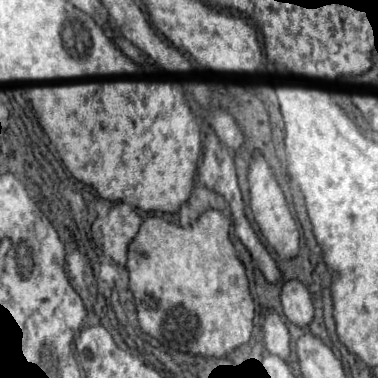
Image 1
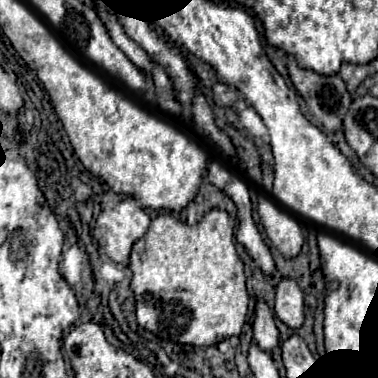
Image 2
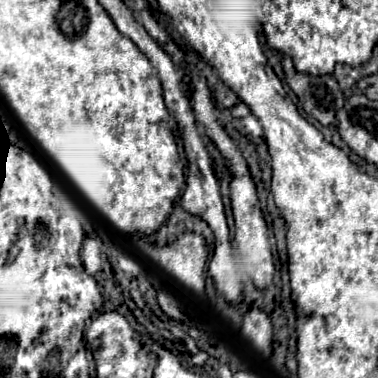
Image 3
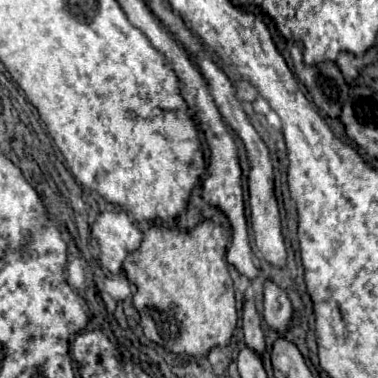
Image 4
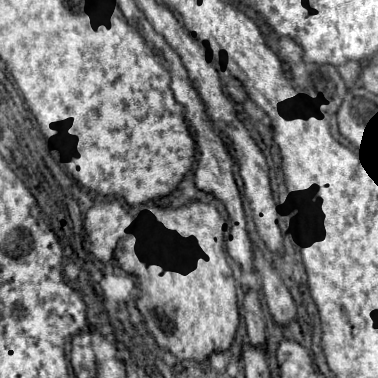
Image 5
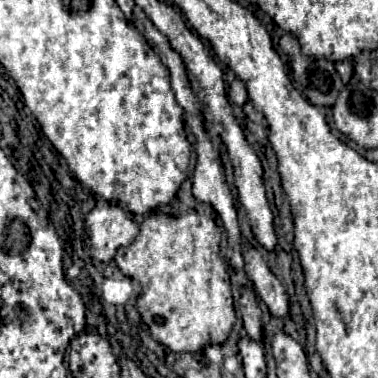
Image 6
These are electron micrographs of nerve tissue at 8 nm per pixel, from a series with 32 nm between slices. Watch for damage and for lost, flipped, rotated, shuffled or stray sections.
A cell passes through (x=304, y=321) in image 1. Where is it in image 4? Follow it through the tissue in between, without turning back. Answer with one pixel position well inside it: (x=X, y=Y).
(x=277, y=307)

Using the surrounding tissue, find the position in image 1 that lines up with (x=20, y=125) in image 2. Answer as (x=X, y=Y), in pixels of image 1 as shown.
(x=6, y=137)

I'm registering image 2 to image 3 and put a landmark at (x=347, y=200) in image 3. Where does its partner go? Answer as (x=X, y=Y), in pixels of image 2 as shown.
(x=344, y=208)

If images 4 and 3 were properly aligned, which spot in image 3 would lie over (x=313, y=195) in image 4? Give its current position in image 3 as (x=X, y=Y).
(x=300, y=202)

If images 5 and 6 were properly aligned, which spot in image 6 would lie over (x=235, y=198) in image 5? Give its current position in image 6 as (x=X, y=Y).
(x=231, y=206)

